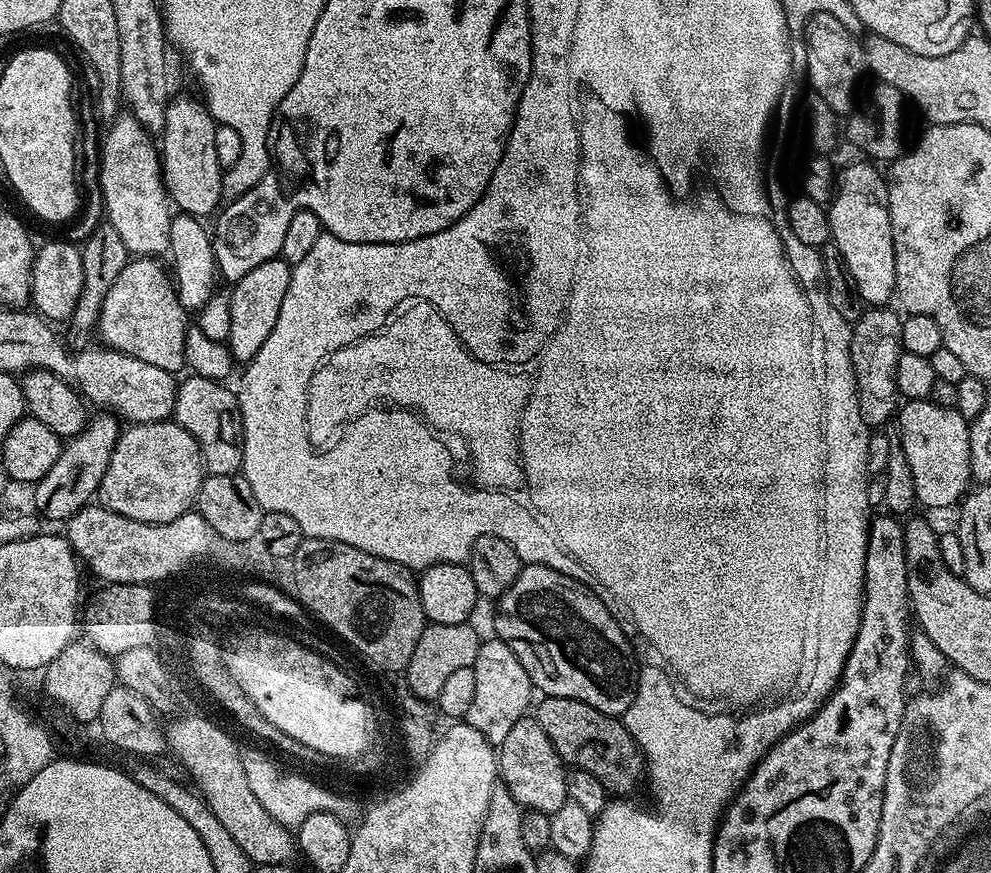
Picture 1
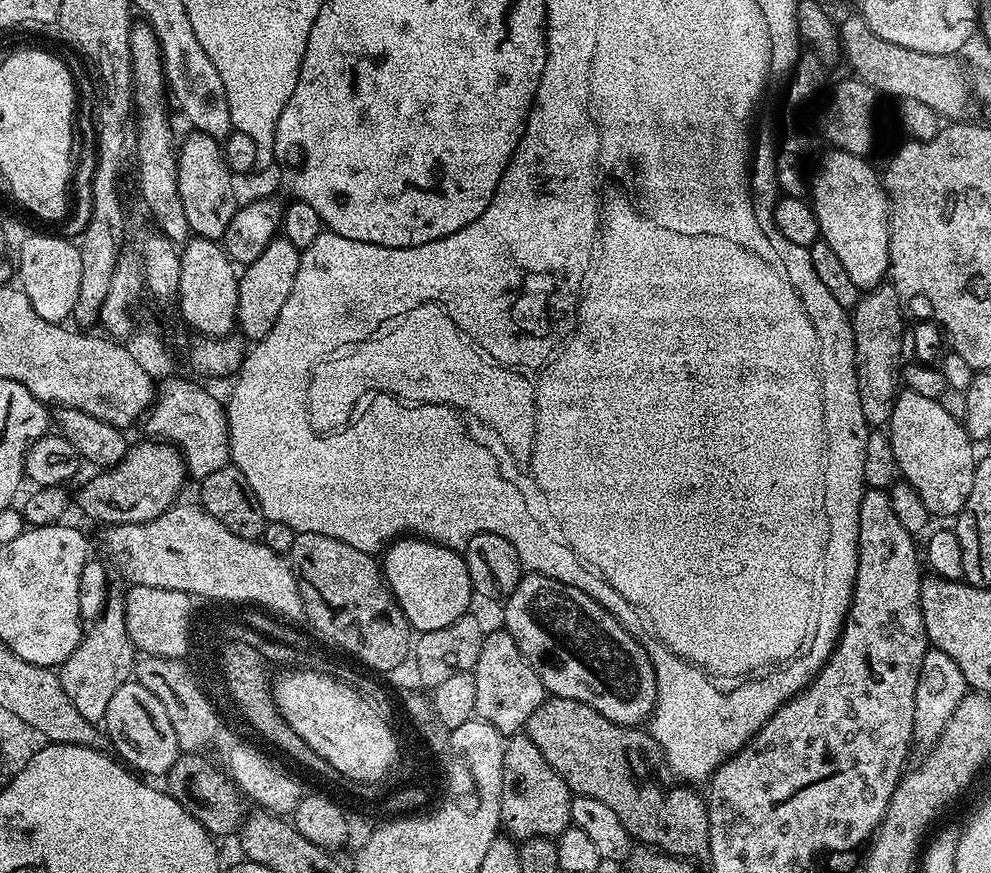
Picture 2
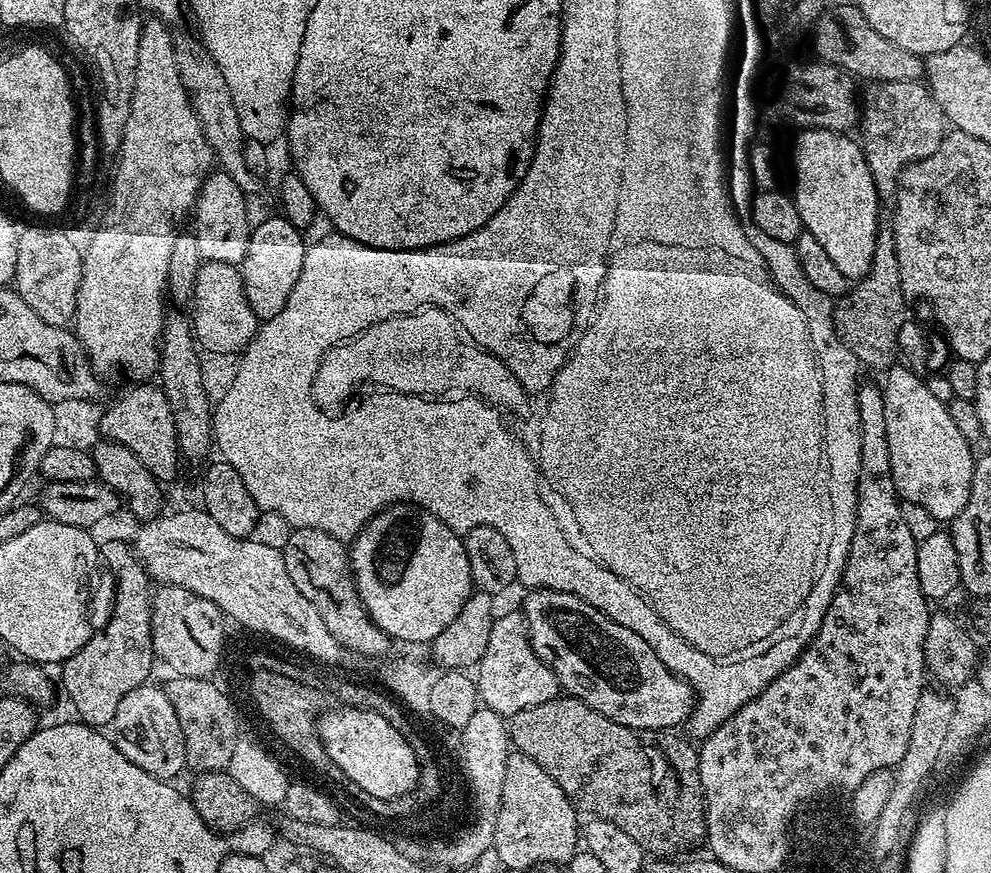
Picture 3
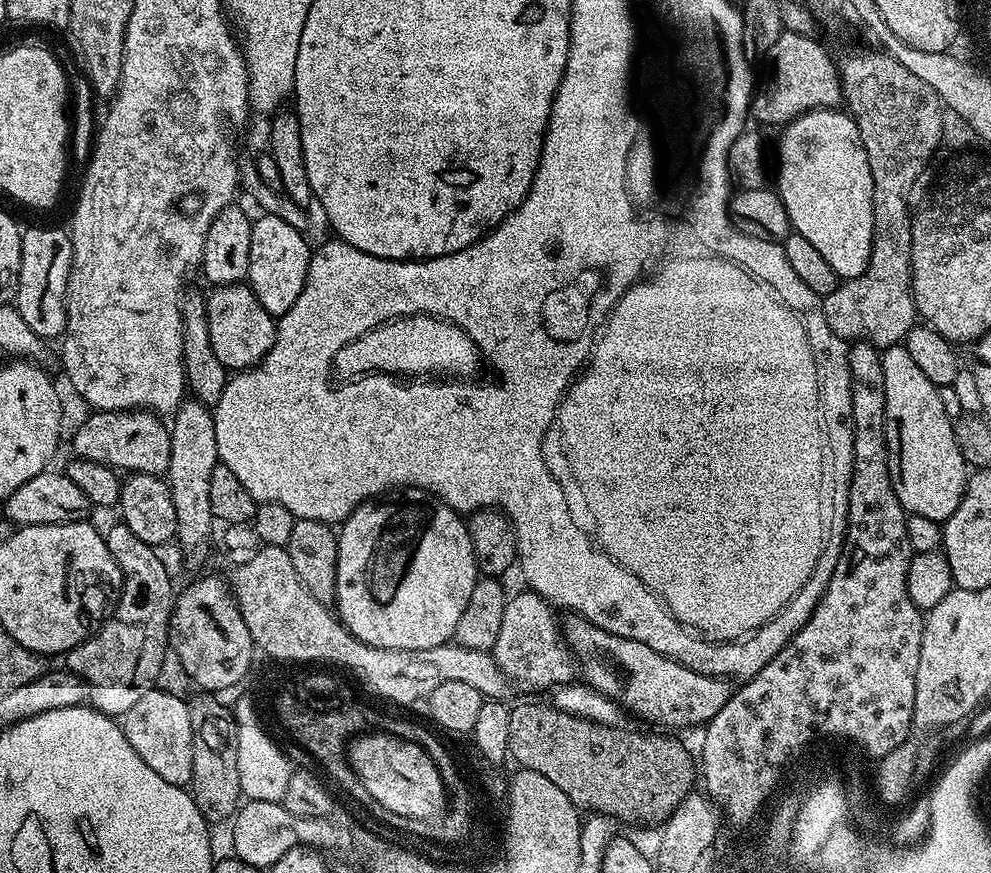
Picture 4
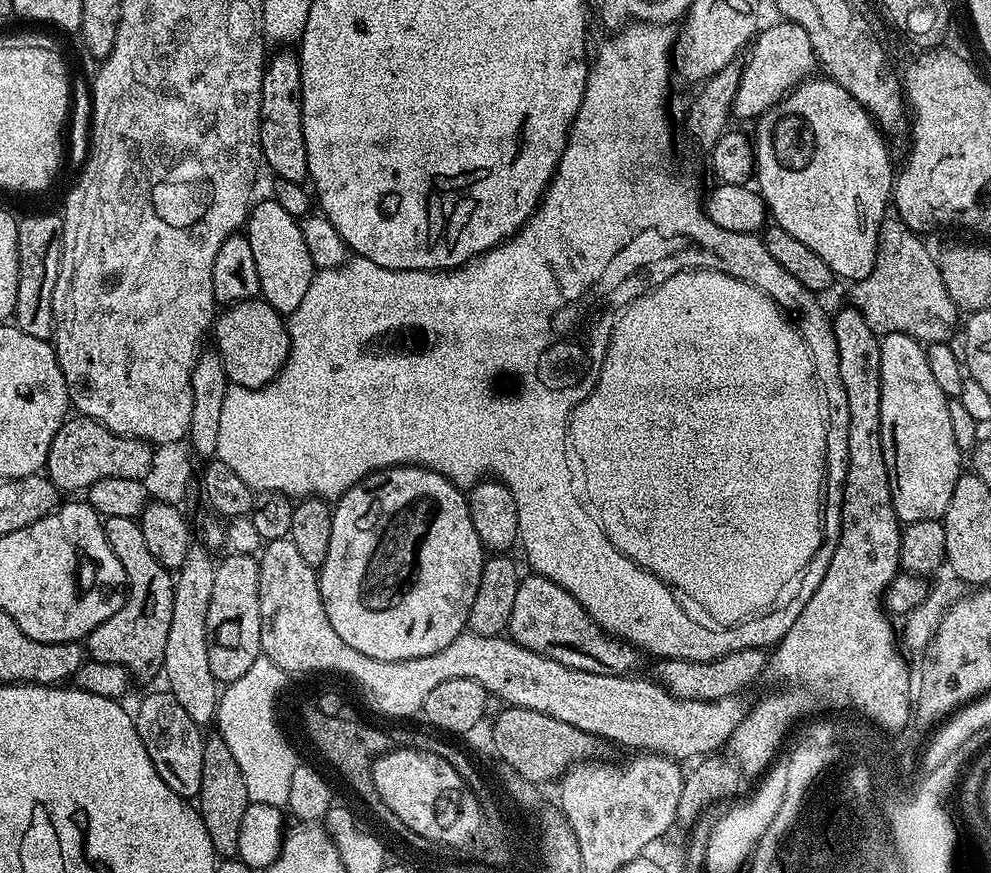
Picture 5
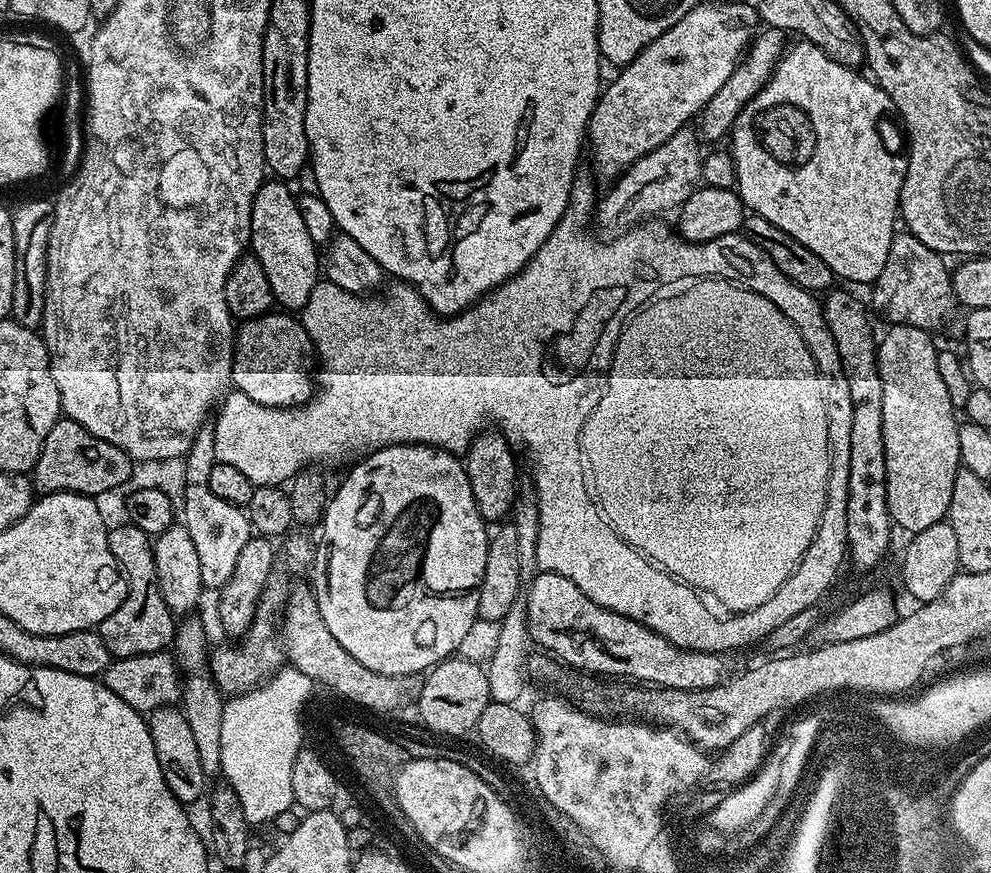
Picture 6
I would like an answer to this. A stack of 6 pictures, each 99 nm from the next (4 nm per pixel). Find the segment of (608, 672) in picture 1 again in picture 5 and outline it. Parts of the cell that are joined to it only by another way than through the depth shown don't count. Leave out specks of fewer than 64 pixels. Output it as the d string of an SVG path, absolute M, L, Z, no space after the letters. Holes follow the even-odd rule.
M747 648L738 650L734 654L726 654L714 662L686 662L685 660L665 660L661 659L656 668L655 679L667 688L670 694L677 696L679 700L697 700L698 702L714 702L718 698L730 698L740 696L743 688L748 688L760 675L765 675L769 653L762 648Z

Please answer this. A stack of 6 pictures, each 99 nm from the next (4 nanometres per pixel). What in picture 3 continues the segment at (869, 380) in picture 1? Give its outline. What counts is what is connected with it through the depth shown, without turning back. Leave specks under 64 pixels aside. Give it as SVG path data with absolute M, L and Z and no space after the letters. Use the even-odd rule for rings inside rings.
M881 227L876 234L870 270L861 280L855 281L847 294L839 297L834 304L836 331L840 333L844 344L854 350L865 369L873 368L877 374L883 374L897 363L896 343L904 328L904 303L906 297L898 270L896 237L891 227Z

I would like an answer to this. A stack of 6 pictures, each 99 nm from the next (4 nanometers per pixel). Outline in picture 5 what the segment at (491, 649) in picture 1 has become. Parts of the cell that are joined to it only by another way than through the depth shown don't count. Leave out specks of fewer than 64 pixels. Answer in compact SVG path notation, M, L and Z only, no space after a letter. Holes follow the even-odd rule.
M535 574L525 575L520 581L507 635L526 650L534 650L554 662L562 662L562 666L590 674L627 676L637 671L635 668L642 659L636 645L602 631L584 607L569 592L562 590L562 586Z

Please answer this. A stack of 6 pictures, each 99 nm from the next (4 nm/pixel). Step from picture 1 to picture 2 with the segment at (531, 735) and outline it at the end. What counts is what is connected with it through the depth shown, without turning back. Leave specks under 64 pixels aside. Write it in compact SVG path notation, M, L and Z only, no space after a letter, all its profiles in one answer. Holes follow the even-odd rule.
M527 734L513 735L505 743L500 823L509 837L517 841L557 838L572 824L573 795Z

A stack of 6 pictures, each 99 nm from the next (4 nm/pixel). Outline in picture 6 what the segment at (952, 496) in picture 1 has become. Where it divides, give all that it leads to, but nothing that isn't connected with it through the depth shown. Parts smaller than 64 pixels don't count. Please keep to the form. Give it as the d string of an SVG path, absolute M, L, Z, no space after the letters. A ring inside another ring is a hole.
M894 324L887 329L889 332L879 337L876 357L880 363L882 374L882 438L886 446L886 502L888 503L888 514L892 517L892 523L897 529L905 528L908 534L926 530L926 526L934 526L939 520L945 519L950 506L950 498L954 490L954 478L960 471L962 465L959 456L958 434L960 424L956 416L957 409L952 407L950 394L946 394L946 385L942 377L938 375L938 345L935 344L933 333L922 330L918 326L906 326L905 324Z

